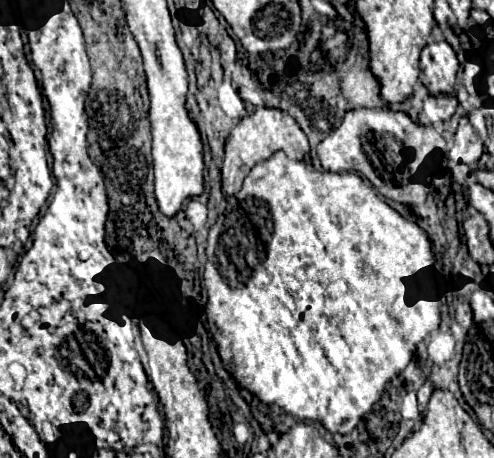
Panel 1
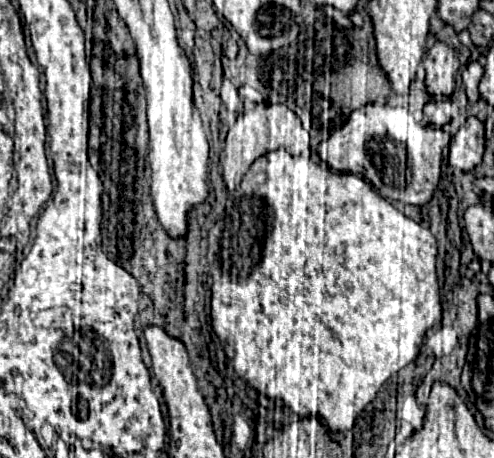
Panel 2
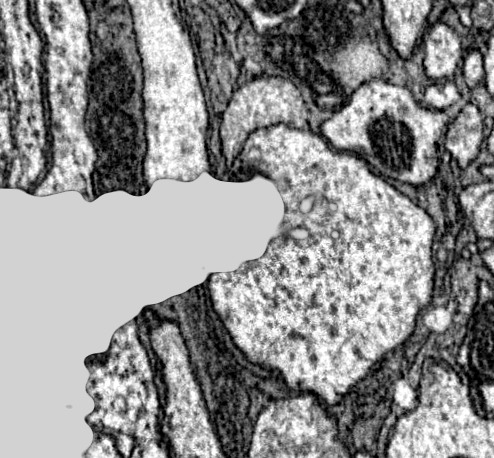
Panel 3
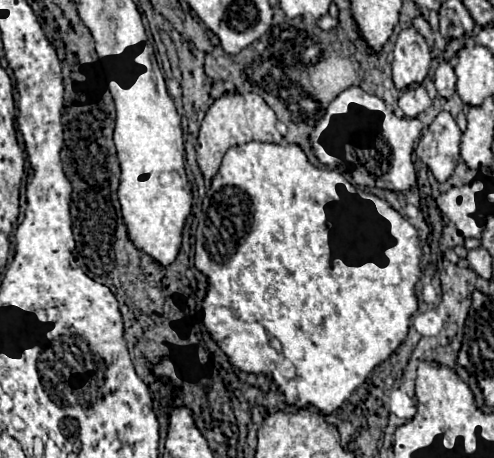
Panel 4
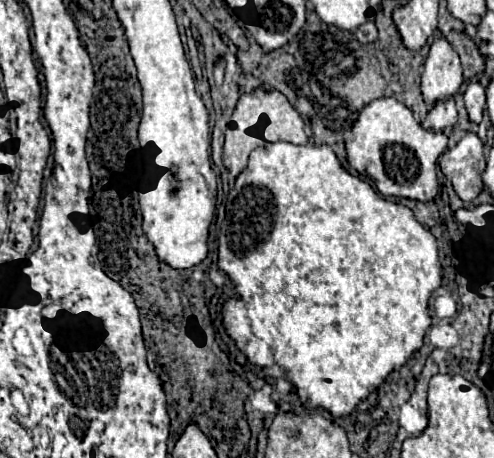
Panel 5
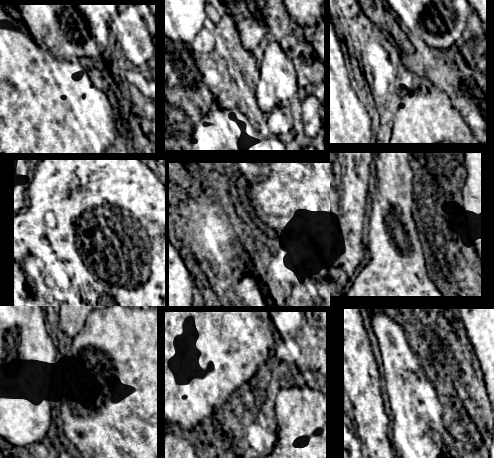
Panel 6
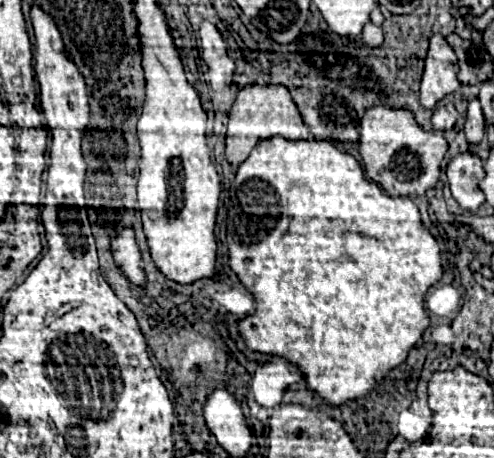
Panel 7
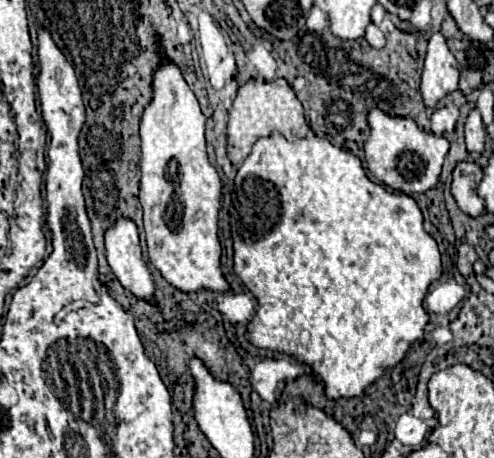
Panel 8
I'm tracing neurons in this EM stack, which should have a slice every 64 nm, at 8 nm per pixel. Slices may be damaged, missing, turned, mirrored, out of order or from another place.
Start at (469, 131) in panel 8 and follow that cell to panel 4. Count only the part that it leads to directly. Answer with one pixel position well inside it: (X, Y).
(445, 77)

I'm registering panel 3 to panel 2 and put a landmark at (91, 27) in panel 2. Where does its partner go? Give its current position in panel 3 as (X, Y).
(93, 0)

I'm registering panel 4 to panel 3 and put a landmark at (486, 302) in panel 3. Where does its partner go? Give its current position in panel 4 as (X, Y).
(475, 304)

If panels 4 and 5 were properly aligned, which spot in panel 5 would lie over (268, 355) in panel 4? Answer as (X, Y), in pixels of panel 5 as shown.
(281, 359)

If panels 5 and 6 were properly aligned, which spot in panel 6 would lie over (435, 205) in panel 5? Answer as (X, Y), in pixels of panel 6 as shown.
(106, 65)

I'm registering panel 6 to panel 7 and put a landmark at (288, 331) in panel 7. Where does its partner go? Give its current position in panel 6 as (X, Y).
(306, 201)

